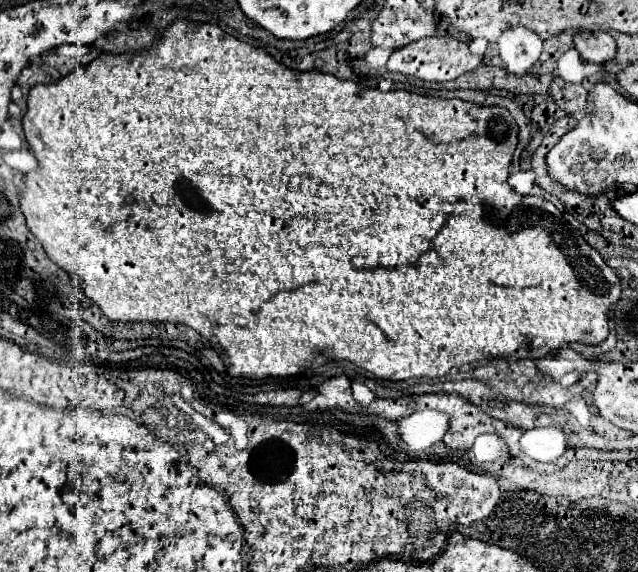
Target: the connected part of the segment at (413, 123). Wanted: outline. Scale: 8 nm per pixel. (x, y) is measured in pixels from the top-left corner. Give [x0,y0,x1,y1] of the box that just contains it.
[20,20,622,380]

